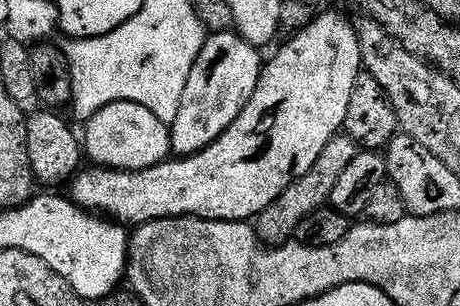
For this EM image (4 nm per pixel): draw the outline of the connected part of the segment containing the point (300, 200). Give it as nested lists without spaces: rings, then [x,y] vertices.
[[[345,135],[333,137],[328,147],[320,151],[316,163],[312,163],[310,170],[303,177],[296,178],[284,191],[284,195],[280,195],[280,199],[273,201],[264,212],[258,214],[256,228],[259,237],[266,242],[267,246],[277,247],[287,244],[297,234],[300,219],[308,219],[312,211],[323,208],[329,202],[332,191],[340,180],[340,175],[347,169],[348,163],[356,159],[358,152],[360,152],[360,146],[350,137]]]

